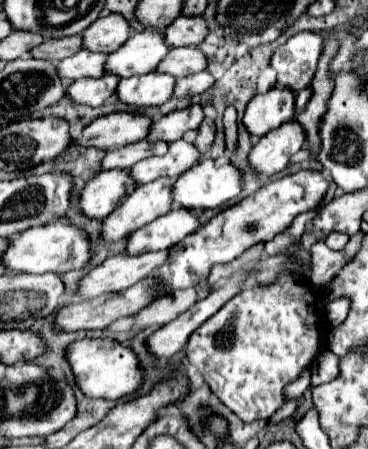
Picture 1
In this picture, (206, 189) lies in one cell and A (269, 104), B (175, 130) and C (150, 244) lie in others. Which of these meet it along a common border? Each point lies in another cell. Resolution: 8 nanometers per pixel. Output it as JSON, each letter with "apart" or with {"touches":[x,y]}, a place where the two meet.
{"A":"apart","B":"apart","C":{"touches":[185,208]}}

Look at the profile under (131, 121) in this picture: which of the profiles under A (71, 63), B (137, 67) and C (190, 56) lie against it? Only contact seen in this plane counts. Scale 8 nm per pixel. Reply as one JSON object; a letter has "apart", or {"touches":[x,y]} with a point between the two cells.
{"A":"apart","B":"apart","C":"apart"}

